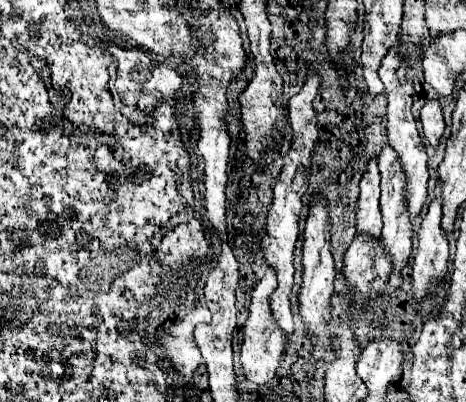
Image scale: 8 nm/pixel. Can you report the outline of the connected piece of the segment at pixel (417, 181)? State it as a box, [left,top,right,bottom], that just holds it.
[379,45,429,217]

